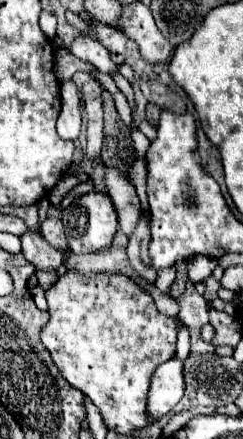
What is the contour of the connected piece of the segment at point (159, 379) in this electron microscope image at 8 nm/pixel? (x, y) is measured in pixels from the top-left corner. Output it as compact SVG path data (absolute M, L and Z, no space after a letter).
M174 357L166 363L162 363L154 375L150 385L150 397L148 397L148 413L150 419L156 421L172 411L172 407L182 399L184 395L184 361Z

